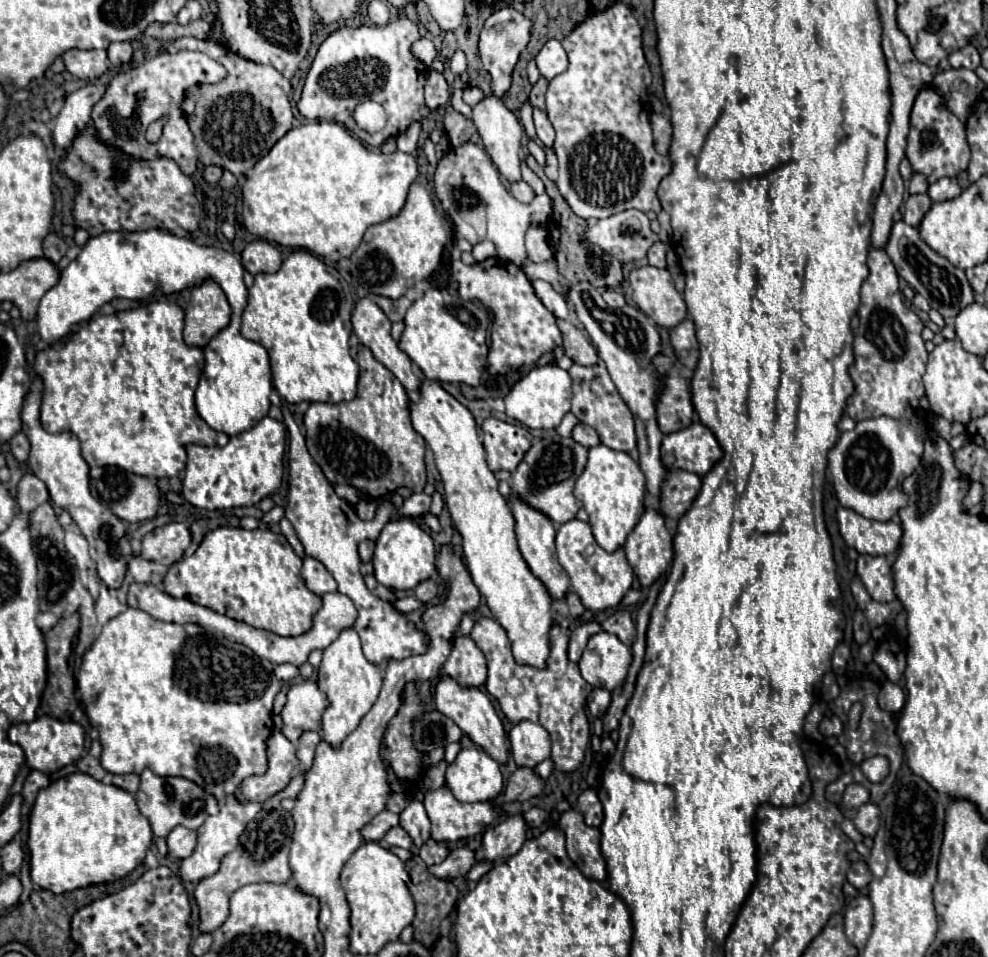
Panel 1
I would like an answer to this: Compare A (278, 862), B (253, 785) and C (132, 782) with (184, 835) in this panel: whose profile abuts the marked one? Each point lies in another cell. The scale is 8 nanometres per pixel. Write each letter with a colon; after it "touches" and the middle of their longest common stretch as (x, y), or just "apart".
A: apart
B: apart
C: apart

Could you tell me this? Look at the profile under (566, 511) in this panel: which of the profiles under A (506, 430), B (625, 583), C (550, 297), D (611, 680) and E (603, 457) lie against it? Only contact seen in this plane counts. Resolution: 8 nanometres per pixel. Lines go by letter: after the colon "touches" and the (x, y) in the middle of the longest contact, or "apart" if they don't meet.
A: touches (523, 456)
B: touches (566, 521)
C: apart
D: apart
E: touches (578, 477)

